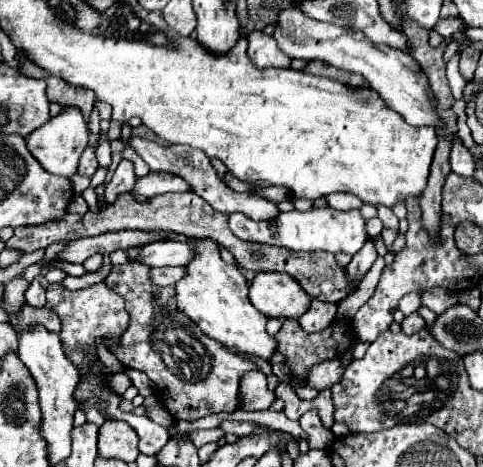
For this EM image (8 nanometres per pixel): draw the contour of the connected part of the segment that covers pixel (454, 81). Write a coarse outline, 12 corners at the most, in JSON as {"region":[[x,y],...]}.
{"region":[[459,53],[447,63],[453,97],[463,99],[467,81],[459,73]]}

